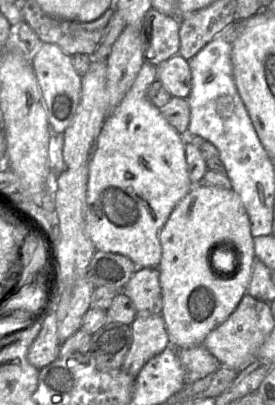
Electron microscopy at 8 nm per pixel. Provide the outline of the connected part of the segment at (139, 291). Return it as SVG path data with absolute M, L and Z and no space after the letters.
M137 267L122 291L133 302L137 314L160 314L163 295L157 267Z

